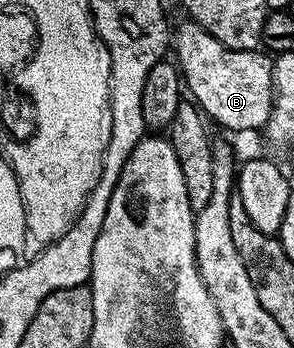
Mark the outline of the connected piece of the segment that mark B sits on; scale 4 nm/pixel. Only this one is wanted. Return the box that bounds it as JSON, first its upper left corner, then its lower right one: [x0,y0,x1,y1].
[173,21,273,131]

